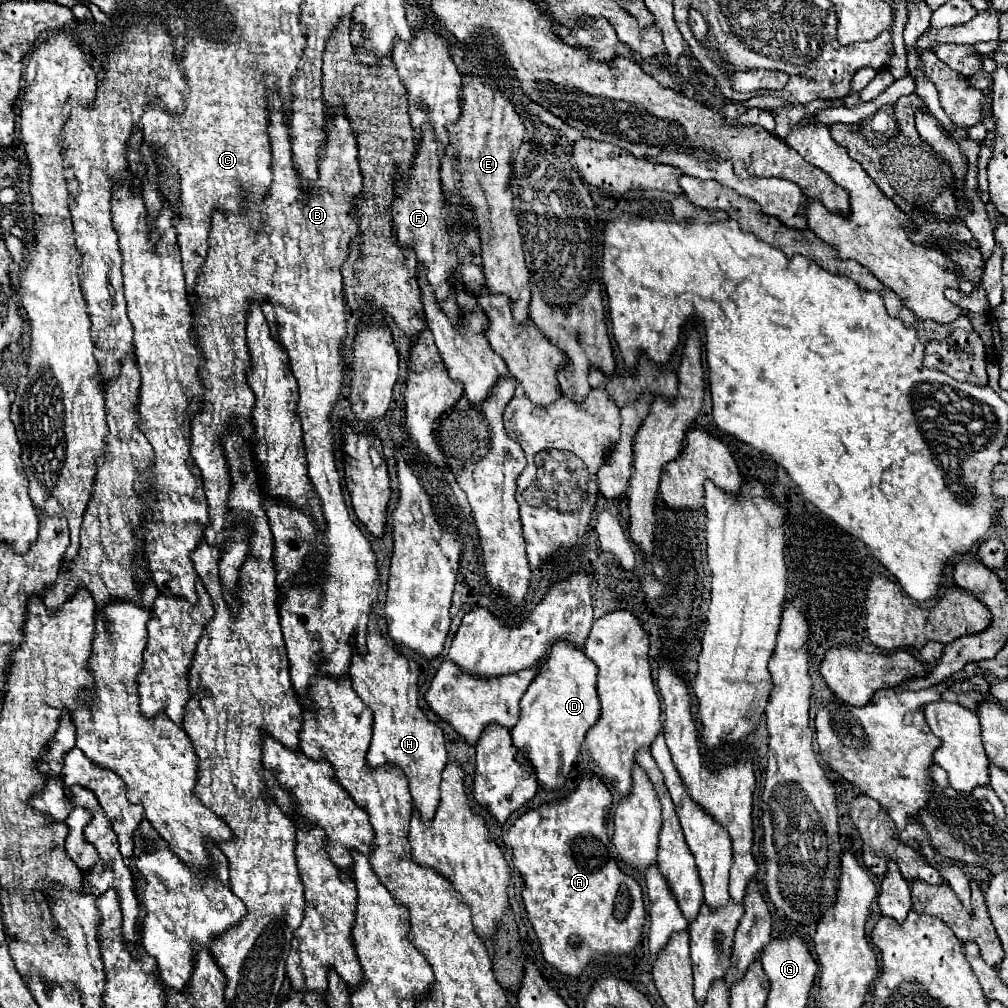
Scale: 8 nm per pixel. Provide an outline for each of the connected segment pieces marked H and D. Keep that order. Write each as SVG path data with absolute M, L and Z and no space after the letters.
M371 622L367 632L367 652L359 654L353 650L349 676L357 696L373 710L373 740L367 752L367 762L371 768L381 764L397 764L407 780L413 796L415 808L421 812L425 824L435 816L439 804L439 784L441 772L447 764L447 750L443 740L443 730L427 718L419 706L419 664L405 656L395 644L391 644L379 632L379 624Z
M559 640L559 644L551 646L547 662L541 666L539 674L535 676L535 680L529 684L527 692L523 694L519 722L511 730L511 736L513 736L515 748L523 750L525 756L531 760L535 774L537 774L537 780L545 788L555 790L555 788L561 788L565 784L567 774L575 766L579 748L585 740L585 732L599 718L601 706L599 706L599 700L597 700L595 682L597 682L597 668L595 668L595 664L591 664L591 660L587 660L585 652L571 648L571 644L563 644L563 640Z

